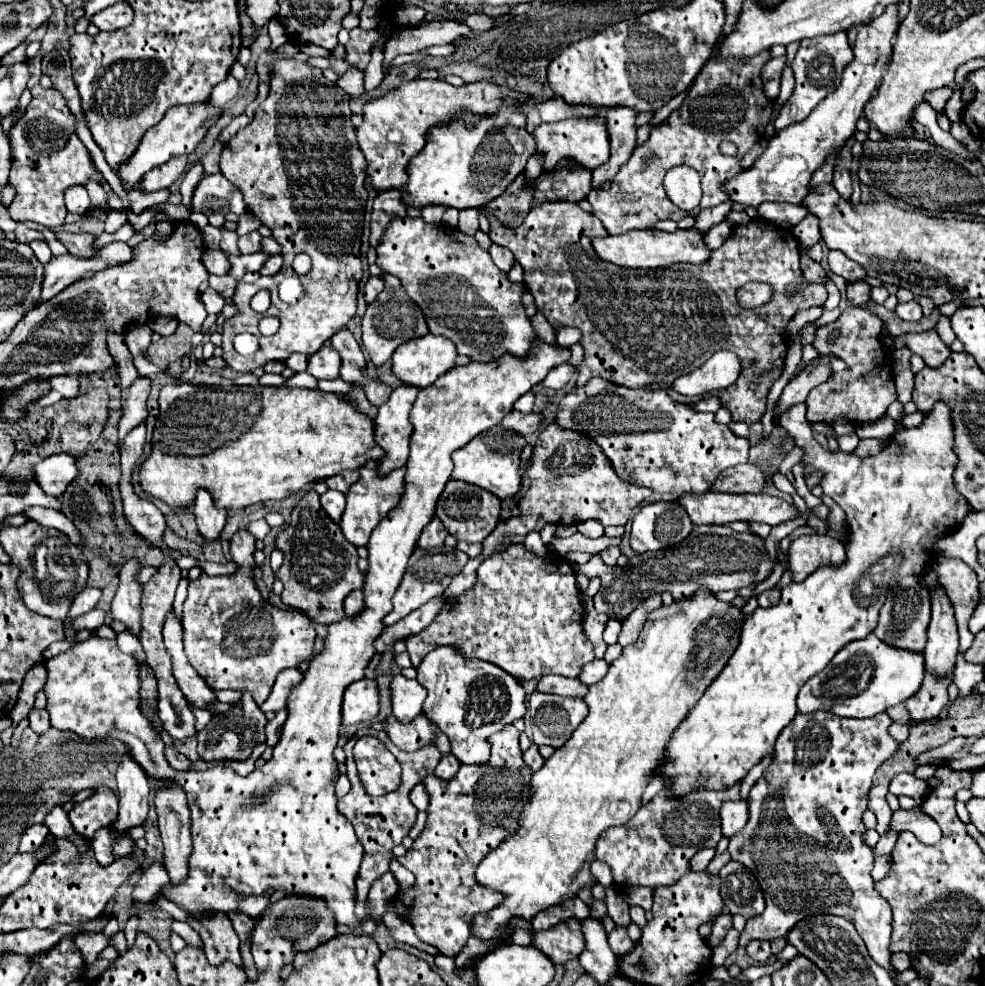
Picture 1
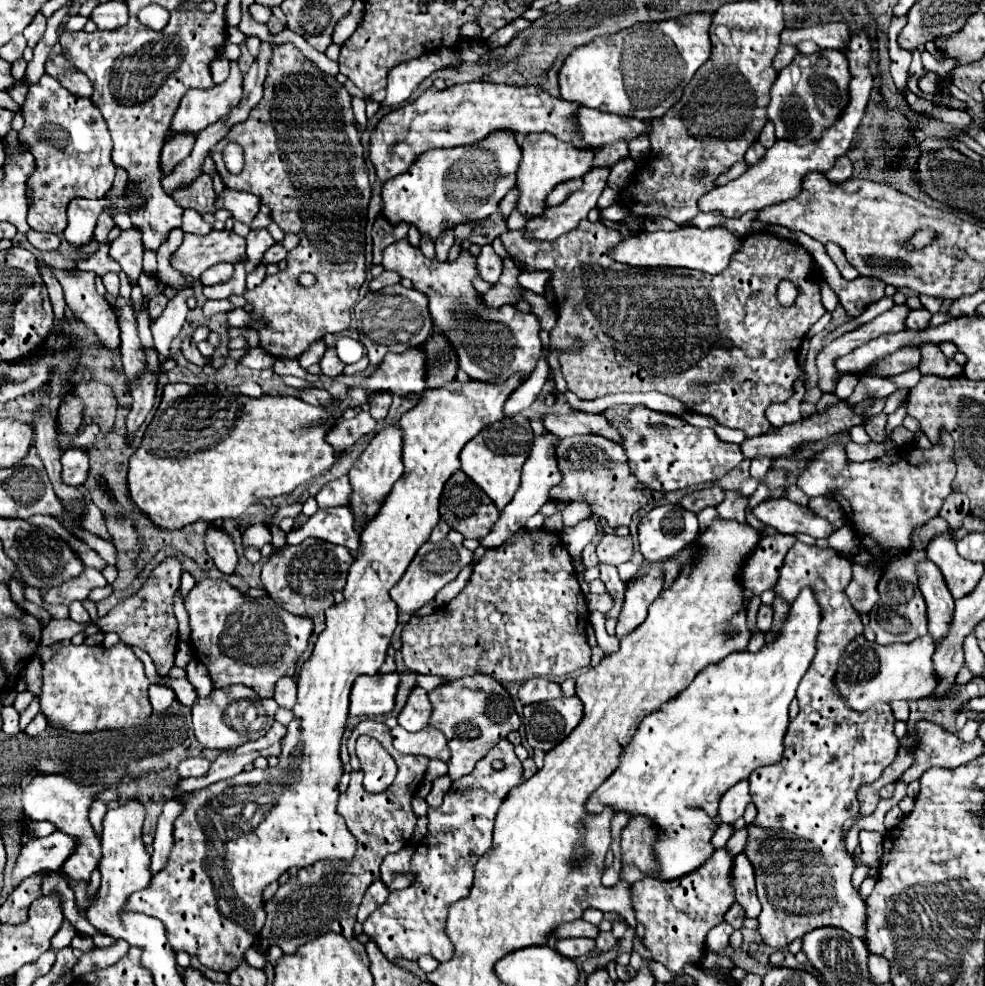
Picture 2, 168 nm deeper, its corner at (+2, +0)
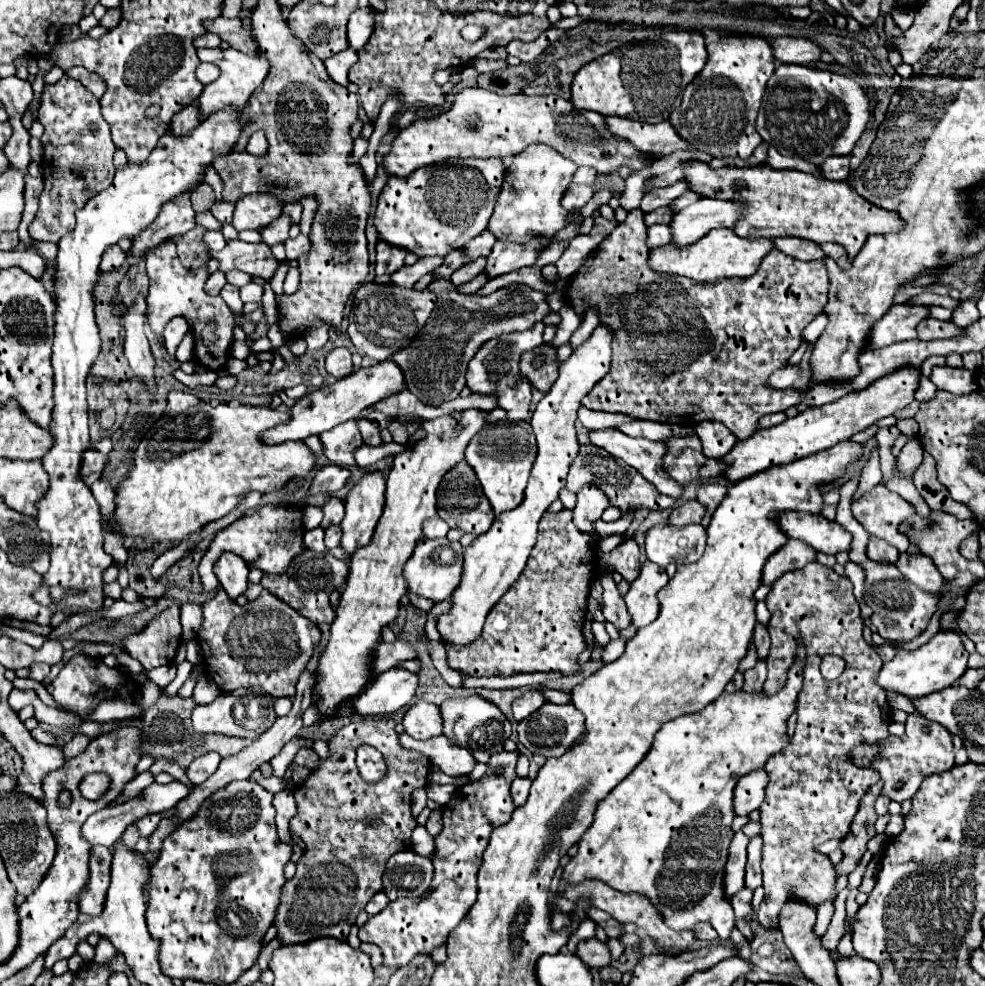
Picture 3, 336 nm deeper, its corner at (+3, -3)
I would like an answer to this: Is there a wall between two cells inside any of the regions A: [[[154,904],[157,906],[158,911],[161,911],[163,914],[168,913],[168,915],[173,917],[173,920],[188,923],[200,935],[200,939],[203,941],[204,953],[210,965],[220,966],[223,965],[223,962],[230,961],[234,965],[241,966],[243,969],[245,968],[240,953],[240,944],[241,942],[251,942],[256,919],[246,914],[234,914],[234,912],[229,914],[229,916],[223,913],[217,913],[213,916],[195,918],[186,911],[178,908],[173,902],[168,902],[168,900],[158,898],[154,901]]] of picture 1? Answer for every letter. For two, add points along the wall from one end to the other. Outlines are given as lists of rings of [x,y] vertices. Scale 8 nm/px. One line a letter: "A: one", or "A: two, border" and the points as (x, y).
A: two, border (229, 916), (228, 918), (231, 921), (233, 930), (240, 942)

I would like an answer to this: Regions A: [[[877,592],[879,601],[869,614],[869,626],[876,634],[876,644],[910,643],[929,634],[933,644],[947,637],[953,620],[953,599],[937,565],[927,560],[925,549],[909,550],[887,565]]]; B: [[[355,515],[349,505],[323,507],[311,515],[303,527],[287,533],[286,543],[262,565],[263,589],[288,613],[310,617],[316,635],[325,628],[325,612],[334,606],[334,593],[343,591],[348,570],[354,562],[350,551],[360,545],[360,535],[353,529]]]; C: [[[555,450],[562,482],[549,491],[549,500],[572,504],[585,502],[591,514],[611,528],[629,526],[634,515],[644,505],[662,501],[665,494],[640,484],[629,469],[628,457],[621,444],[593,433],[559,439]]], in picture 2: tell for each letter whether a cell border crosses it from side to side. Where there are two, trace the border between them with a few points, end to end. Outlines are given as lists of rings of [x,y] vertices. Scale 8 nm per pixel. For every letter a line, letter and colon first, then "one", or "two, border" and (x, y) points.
A: two, border (926, 560), (917, 566), (916, 571), (918, 588), (926, 605), (928, 633)
B: two, border (285, 546), (298, 543), (307, 536), (315, 536), (336, 544), (342, 544), (350, 550)
C: one

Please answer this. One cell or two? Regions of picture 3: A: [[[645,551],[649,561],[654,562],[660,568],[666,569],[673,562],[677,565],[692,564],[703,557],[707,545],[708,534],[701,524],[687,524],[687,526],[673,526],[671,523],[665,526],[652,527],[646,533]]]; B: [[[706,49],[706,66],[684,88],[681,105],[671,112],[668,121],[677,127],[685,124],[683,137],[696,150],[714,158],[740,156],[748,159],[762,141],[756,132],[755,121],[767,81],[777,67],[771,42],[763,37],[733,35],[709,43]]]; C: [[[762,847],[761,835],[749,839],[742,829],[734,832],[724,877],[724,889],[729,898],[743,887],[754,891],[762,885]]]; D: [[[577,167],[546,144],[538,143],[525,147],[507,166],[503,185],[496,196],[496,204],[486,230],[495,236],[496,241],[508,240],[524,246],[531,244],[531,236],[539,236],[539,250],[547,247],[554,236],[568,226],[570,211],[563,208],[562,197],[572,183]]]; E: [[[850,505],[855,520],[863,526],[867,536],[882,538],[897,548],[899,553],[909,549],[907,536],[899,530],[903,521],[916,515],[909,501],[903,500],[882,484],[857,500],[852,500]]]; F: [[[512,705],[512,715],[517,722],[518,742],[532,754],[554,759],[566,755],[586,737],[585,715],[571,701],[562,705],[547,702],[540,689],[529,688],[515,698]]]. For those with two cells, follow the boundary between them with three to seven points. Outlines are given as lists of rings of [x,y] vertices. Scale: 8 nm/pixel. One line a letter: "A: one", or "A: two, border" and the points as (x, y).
A: one
B: one
C: two, border (750, 839), (746, 847), (745, 886)
D: one
E: one
F: two, border (547, 702), (532, 712), (517, 723)

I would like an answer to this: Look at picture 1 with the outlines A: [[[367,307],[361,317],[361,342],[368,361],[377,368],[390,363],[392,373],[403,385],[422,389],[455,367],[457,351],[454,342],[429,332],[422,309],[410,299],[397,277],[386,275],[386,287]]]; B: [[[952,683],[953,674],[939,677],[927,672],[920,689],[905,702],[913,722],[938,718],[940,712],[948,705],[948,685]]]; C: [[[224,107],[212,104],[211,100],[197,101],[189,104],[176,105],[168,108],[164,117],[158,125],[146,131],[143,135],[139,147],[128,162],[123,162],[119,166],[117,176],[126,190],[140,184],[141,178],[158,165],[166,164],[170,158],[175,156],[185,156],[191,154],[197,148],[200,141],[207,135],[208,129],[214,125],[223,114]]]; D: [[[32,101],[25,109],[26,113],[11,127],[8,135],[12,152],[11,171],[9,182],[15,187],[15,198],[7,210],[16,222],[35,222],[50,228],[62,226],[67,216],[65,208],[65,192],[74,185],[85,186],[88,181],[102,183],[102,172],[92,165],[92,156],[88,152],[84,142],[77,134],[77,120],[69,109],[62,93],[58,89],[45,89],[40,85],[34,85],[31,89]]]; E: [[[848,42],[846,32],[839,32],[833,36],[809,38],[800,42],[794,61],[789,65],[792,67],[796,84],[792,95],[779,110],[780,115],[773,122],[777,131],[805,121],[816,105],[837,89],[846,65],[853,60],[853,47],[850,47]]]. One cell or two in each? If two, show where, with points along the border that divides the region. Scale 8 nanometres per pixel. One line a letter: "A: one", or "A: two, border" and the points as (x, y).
A: two, border (429, 332), (400, 344), (393, 351), (390, 362)
B: one
C: one
D: one
E: one

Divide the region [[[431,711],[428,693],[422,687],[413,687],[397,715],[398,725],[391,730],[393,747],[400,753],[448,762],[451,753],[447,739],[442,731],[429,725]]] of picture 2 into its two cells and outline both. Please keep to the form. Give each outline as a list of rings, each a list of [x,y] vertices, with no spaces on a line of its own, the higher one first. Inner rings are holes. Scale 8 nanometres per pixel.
[[[413,687],[408,694],[404,708],[397,715],[398,725],[406,731],[420,731],[429,724],[431,711],[428,693],[422,687]]]
[[[429,724],[420,731],[406,731],[401,725],[391,730],[393,747],[400,753],[421,755],[431,759],[441,759],[448,762],[449,753],[447,739],[442,731]]]

